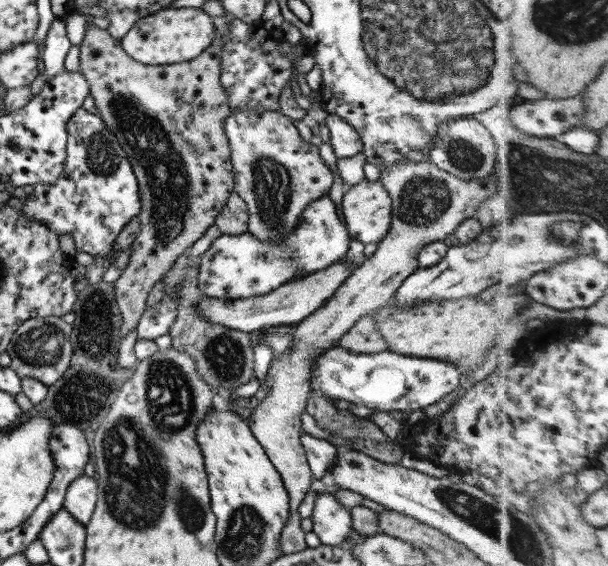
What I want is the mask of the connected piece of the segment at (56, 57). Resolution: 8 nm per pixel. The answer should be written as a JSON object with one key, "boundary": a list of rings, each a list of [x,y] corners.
{"boundary":[[[54,16],[51,23],[49,23],[49,29],[44,38],[43,49],[41,49],[40,71],[29,85],[31,97],[39,92],[41,86],[51,76],[63,70],[64,57],[69,47],[71,47],[66,35],[66,31],[70,25],[71,21],[63,22],[59,16]]]}

